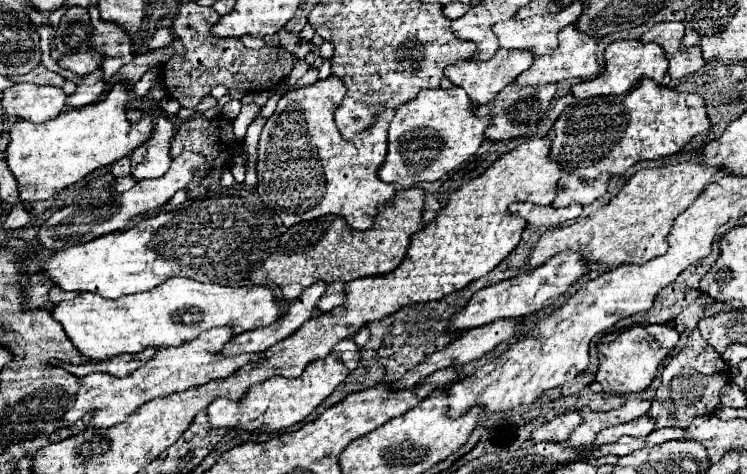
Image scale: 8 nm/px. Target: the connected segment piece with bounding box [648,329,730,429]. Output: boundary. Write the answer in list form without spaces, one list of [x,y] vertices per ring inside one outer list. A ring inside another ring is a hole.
[[[694,329],[688,337],[688,343],[670,359],[664,367],[666,373],[660,377],[660,387],[652,399],[652,407],[648,417],[656,421],[656,429],[660,427],[682,427],[686,429],[696,417],[714,413],[720,405],[720,389],[730,381],[730,369],[724,359],[702,339],[700,331]]]

